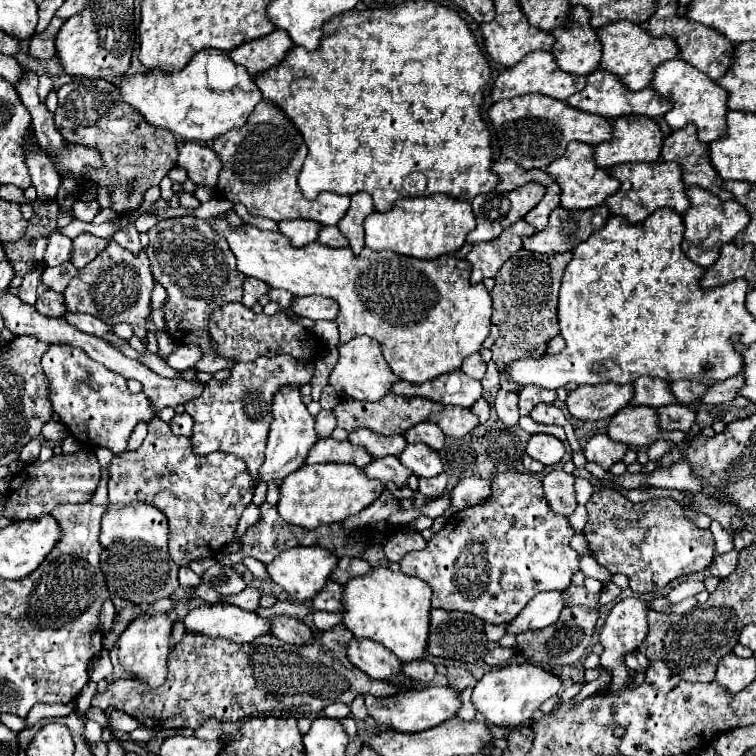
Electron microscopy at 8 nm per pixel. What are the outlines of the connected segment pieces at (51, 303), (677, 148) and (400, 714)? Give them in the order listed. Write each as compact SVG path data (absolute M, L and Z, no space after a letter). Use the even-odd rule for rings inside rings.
M45 289L39 297L37 297L37 303L35 303L35 309L47 317L63 317L67 307L63 303L63 295L61 293L55 293L51 289Z
M687 125L679 131L673 131L663 143L661 159L677 161L683 167L685 185L703 187L723 201L729 201L733 197L731 191L723 189L723 179L711 165L709 145L697 139L695 125Z
M419 687L411 691L401 691L391 697L365 695L365 705L369 715L375 719L379 727L393 729L399 733L419 733L443 723L445 719L455 717L461 701L459 701L459 691L451 687Z

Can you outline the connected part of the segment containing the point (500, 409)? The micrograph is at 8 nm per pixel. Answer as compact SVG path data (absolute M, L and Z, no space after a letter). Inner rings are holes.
M499 391L495 399L495 411L501 417L505 425L517 425L519 413L517 413L517 395L509 391Z

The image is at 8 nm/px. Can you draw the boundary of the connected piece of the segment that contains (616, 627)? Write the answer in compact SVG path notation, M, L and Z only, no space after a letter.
M629 597L623 599L619 603L615 603L605 619L605 625L601 629L599 635L599 643L603 645L603 655L601 655L601 665L605 669L611 669L613 673L613 681L609 685L611 693L623 691L629 685L629 673L627 673L627 665L625 665L625 653L629 653L631 649L637 649L639 643L645 639L647 635L647 613L649 613L649 605L639 599L639 597Z

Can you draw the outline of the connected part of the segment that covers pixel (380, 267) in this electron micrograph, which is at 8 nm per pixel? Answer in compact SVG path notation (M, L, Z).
M215 221L215 231L225 235L233 255L237 257L237 267L247 277L263 279L267 285L275 289L287 289L297 297L305 295L321 295L331 297L339 303L339 315L335 319L341 343L369 335L377 339L383 347L385 359L391 369L409 383L423 383L435 379L447 371L455 371L461 367L463 359L477 353L491 329L491 295L483 283L471 285L471 265L467 259L457 259L453 255L439 257L433 261L409 259L403 255L395 255L393 251L371 251L363 249L361 255L353 255L351 249L343 247L327 247L321 243L309 243L307 247L293 247L289 239L285 239L277 231L261 231L253 225L243 227L227 227L227 221Z

